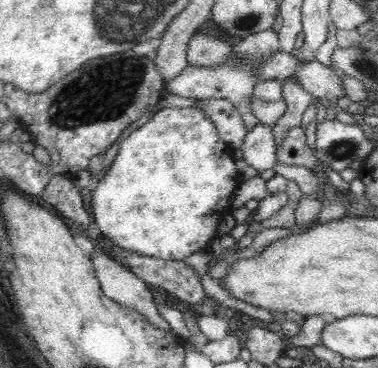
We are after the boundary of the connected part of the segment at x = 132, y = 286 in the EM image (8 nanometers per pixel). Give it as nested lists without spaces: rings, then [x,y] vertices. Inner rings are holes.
[[[101,247],[96,248],[90,260],[93,262],[102,290],[108,298],[115,300],[122,307],[137,310],[150,324],[164,331],[171,331],[170,325],[160,315],[154,303],[153,288],[134,276],[129,268],[114,260]]]

